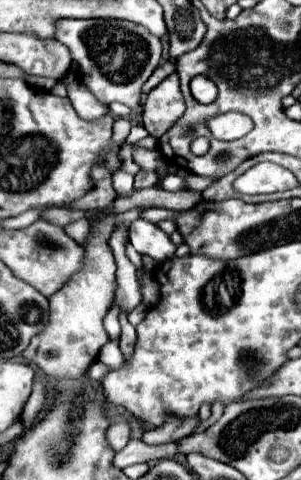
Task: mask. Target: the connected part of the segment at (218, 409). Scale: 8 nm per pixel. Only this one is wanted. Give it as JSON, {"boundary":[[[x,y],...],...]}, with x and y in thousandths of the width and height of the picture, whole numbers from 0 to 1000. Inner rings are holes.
{"boundary":[[[714,838],[701,850],[704,865],[698,867],[698,871],[691,871],[691,875],[681,875],[678,879],[664,879],[664,888],[658,888],[651,896],[645,896],[645,904],[658,904],[658,900],[671,900],[671,896],[684,896],[691,888],[701,888],[704,883],[721,879],[738,867],[744,858],[744,850],[748,850],[744,842],[738,842],[734,838]]]}

